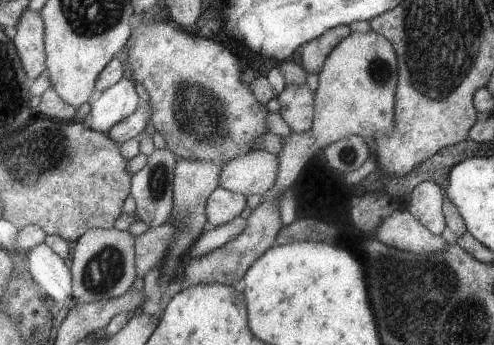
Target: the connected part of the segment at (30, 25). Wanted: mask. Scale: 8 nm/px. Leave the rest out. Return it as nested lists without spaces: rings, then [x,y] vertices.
[[[26,9],[19,18],[16,27],[14,42],[18,47],[21,63],[26,74],[35,80],[47,68],[48,55],[44,52],[45,28],[42,15],[39,11]]]

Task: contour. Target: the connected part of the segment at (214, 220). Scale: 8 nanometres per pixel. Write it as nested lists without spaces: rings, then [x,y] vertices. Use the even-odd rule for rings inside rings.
[[[219,186],[209,194],[206,205],[207,220],[212,226],[223,225],[236,216],[240,217],[244,208],[246,196],[240,196]]]

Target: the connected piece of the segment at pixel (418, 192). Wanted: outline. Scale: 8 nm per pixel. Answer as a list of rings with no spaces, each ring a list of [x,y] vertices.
[[[422,181],[413,188],[406,209],[425,223],[432,234],[441,235],[447,225],[443,213],[444,199],[445,190],[439,184]]]

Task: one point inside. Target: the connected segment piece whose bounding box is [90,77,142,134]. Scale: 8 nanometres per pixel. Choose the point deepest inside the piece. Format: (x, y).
(118, 102)

